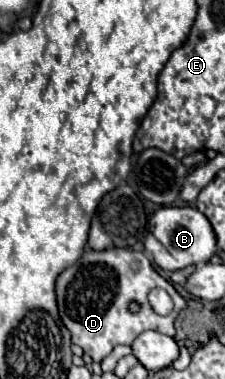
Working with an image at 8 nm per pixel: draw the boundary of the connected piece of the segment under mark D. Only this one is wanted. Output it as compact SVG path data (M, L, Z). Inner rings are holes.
M87 249L75 265L67 267L59 275L57 303L65 327L71 331L73 343L81 345L83 351L91 355L95 363L101 363L115 345L131 345L135 337L147 329L173 337L173 321L179 315L179 311L187 307L187 301L175 291L175 287L153 269L147 255L129 249ZM153 287L163 287L173 297L175 309L167 317L157 315L147 301L147 293ZM131 301L139 303L141 311L129 311Z

